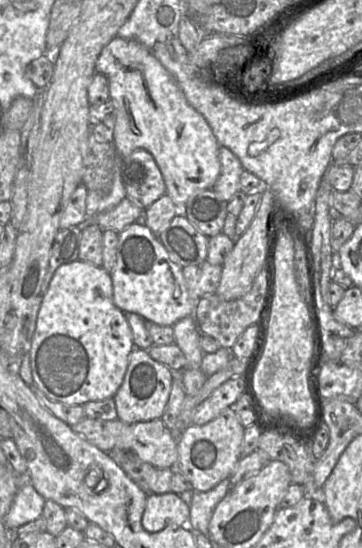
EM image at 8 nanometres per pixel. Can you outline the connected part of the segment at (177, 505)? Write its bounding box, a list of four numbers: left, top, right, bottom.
[142,493,190,532]

